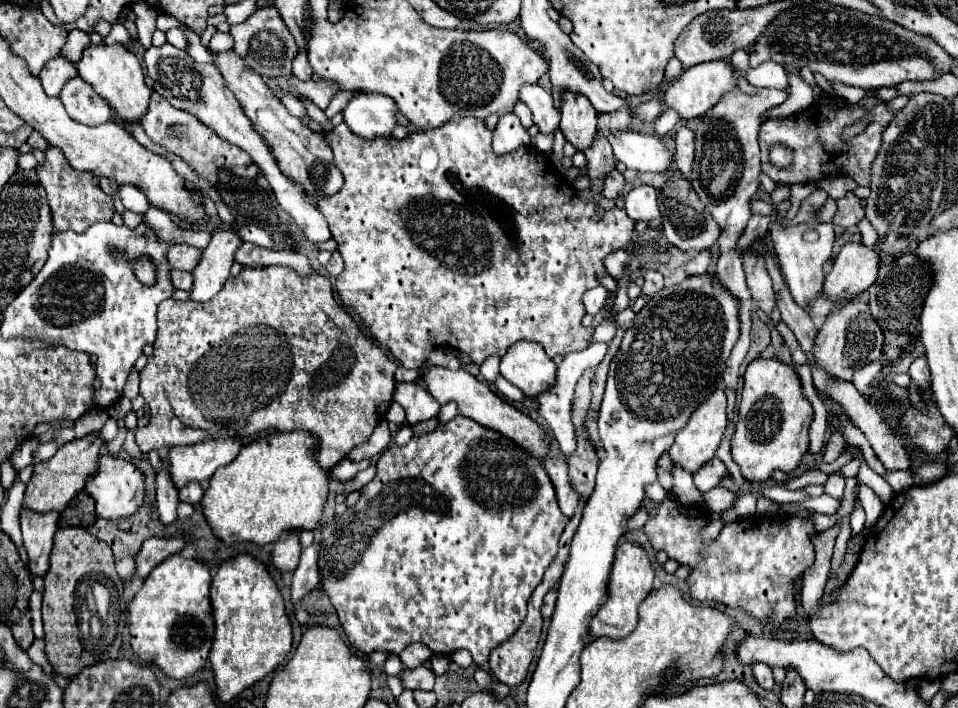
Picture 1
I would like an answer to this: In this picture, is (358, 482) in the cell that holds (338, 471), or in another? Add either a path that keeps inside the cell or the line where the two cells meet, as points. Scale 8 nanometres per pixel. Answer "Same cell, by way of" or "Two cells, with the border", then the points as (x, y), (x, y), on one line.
Two cells, with the border (344, 485), (347, 482), (349, 482), (349, 480), (355, 478), (355, 476), (357, 476), (359, 472), (366, 470), (372, 463)

